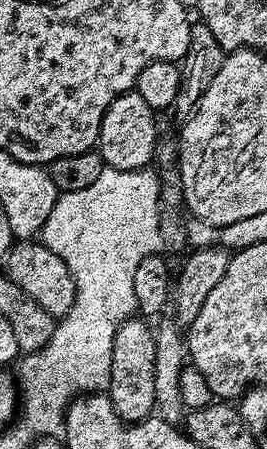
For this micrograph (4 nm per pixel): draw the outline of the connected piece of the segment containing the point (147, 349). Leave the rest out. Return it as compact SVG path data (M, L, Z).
M140 317L127 319L114 333L114 349L110 353L110 385L106 392L112 400L112 408L118 417L131 425L153 414L154 401L154 353L156 337L153 328L147 327Z

